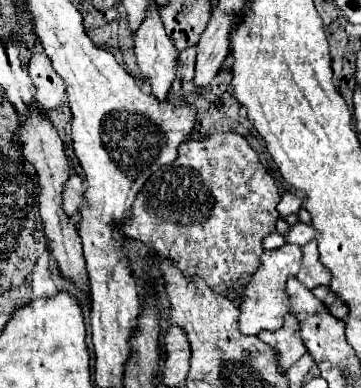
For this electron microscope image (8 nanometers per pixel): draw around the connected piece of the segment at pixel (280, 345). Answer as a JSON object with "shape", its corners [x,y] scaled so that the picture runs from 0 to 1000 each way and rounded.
{"shape":[[[814,809],[792,814],[792,830],[765,856],[726,856],[715,861],[726,881],[753,892],[776,912],[781,954],[798,954],[820,928],[831,928],[848,907],[848,892],[831,871],[831,830]]]}

